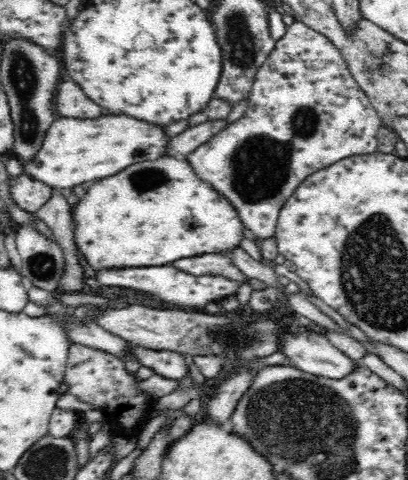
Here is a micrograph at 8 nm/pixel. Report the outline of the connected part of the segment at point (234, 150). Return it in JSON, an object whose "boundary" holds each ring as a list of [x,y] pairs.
{"boundary":[[[296,21],[275,41],[274,49],[259,67],[244,115],[185,159],[200,179],[224,195],[237,209],[245,229],[253,231],[256,237],[272,238],[282,206],[302,181],[341,159],[376,152],[376,133],[381,125],[381,117],[354,80],[342,52],[325,35]]]}

